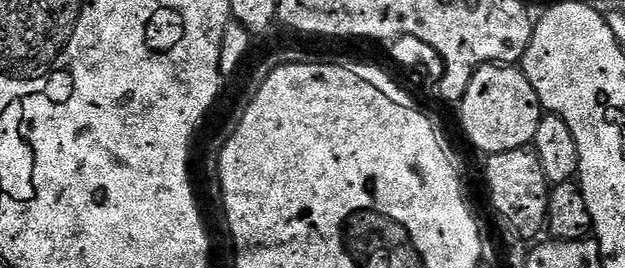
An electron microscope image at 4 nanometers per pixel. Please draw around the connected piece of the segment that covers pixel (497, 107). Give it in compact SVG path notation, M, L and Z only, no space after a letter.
M483 64L472 76L458 111L469 142L483 154L528 148L535 141L542 115L540 99L526 74L519 67L506 64Z

